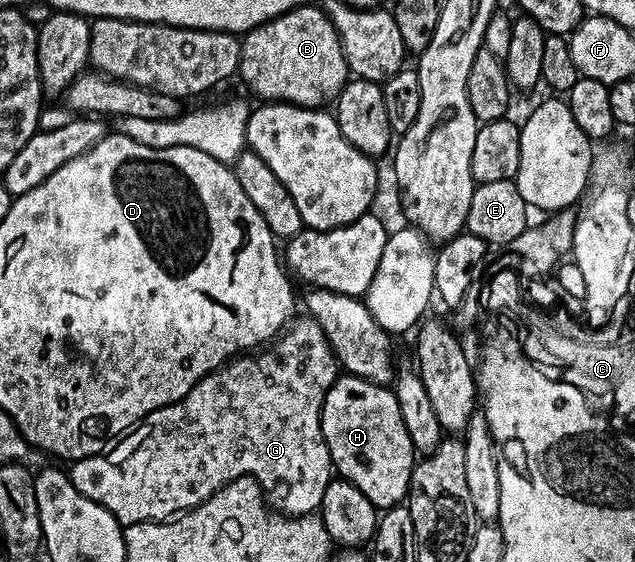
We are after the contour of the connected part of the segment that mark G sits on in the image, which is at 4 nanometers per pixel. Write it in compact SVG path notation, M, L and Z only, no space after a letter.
M310 315L296 316L287 328L266 347L260 348L258 352L251 351L246 355L240 355L228 361L226 365L222 365L220 369L214 369L212 373L205 375L205 379L196 383L193 391L189 391L189 395L185 395L185 399L181 399L177 403L169 403L169 407L161 407L157 411L153 411L134 429L118 438L106 451L95 453L91 457L82 457L80 461L74 462L69 469L73 487L77 487L77 491L81 491L81 495L85 495L85 499L93 499L93 503L101 503L101 507L105 507L105 511L112 513L124 527L146 521L165 521L187 512L188 509L196 509L201 502L209 499L217 490L238 477L252 477L262 489L272 510L285 513L288 517L303 517L307 513L315 513L321 499L325 499L325 487L329 487L329 483L333 479L329 447L325 443L321 431L321 411L329 387L333 387L333 383L339 376L341 376L341 366L336 361L335 353L319 324Z

